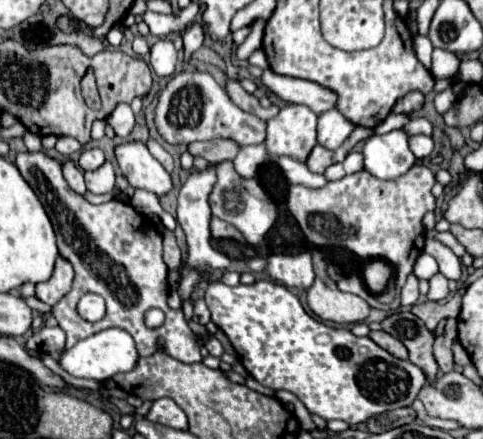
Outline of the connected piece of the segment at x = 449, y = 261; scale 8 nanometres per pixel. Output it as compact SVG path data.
M426 238L424 252L436 258L436 262L438 262L438 266L440 266L440 272L442 272L448 280L460 280L460 276L462 276L462 262L460 262L460 258L458 258L450 248L446 248L444 244L440 244L440 242L436 242L436 240Z

